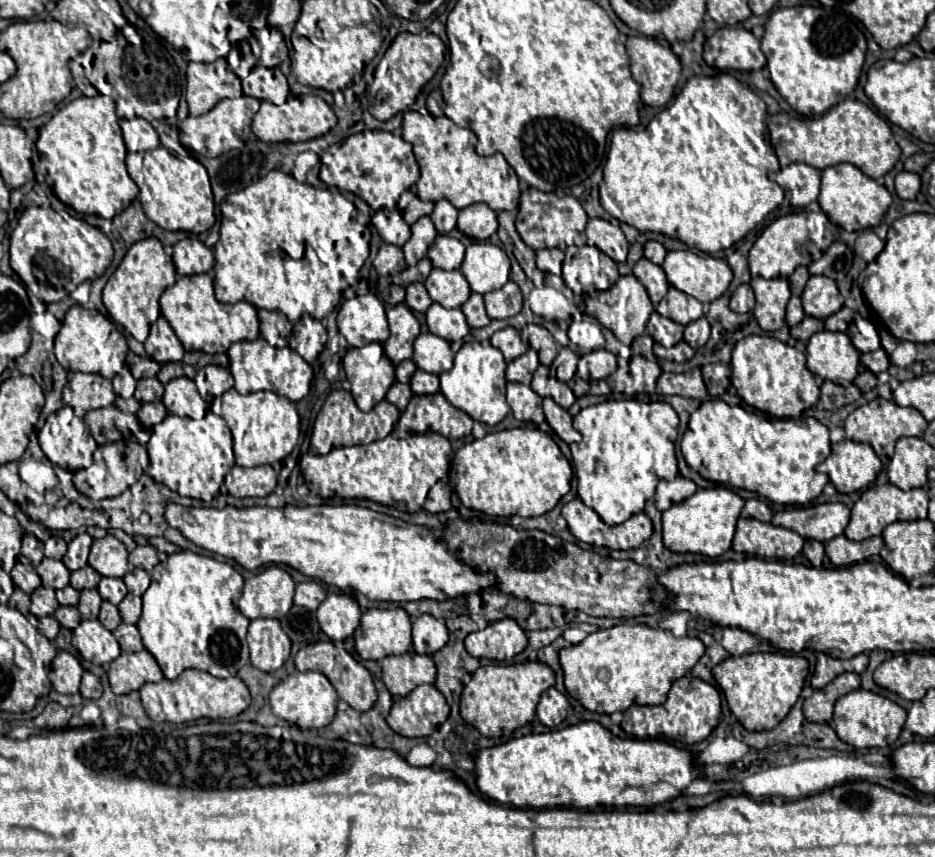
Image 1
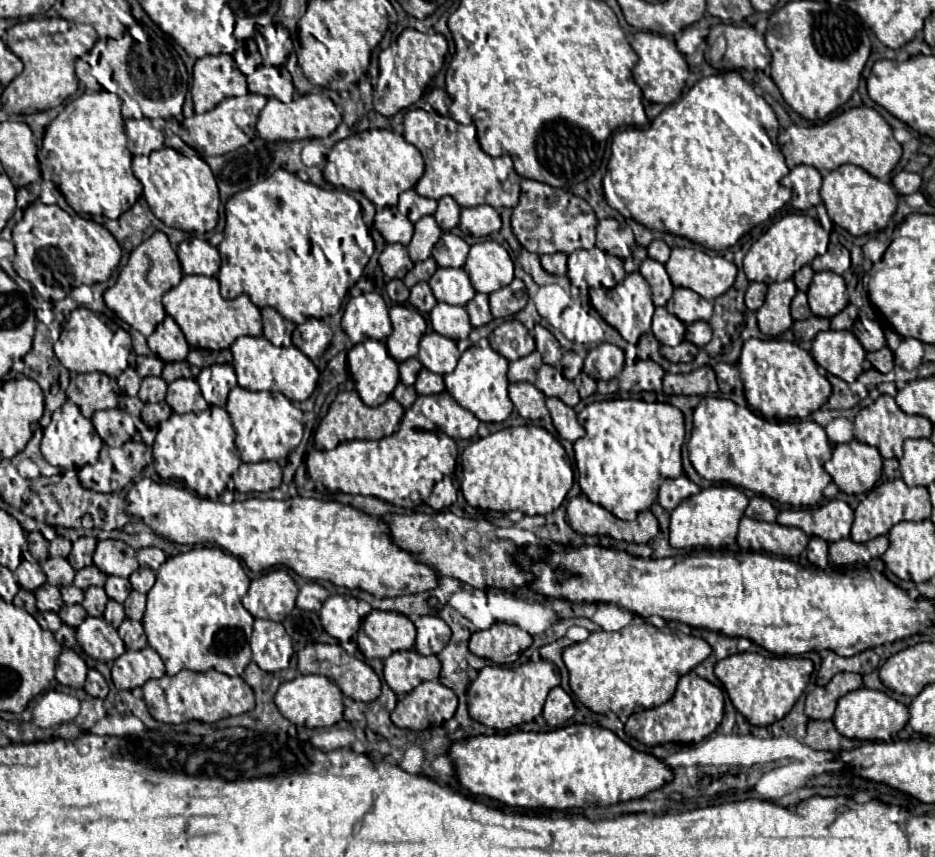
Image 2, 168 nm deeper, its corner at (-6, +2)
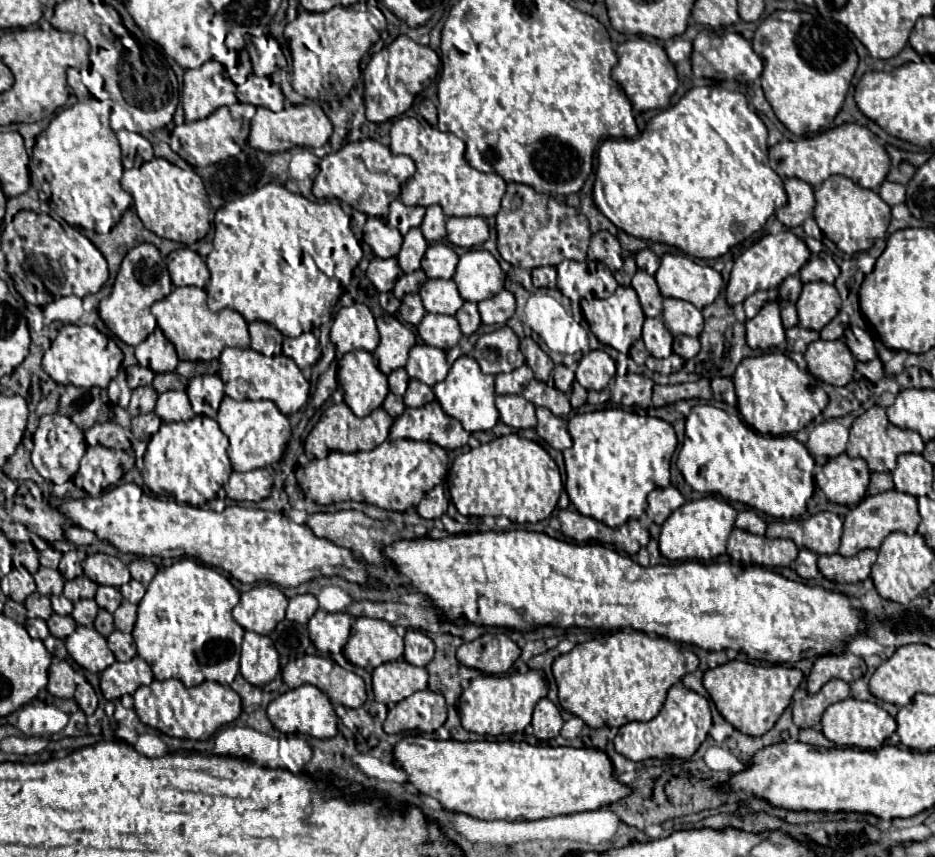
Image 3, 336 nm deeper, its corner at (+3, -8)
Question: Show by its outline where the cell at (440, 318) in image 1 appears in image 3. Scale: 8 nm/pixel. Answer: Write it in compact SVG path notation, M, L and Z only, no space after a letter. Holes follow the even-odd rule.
M425 314L417 330L427 346L435 346L441 350L451 350L453 346L459 344L459 338L461 338L461 328L455 316Z

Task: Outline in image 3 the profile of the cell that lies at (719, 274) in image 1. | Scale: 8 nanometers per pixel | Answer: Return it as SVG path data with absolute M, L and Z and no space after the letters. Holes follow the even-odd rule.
M665 254L655 274L663 296L681 298L703 310L723 288L723 278L711 266L701 266L681 254Z

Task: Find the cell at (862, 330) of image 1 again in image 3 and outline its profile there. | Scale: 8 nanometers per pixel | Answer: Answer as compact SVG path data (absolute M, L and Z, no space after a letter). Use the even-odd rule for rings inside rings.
M849 326L845 330L845 334L841 336L841 340L849 346L849 350L853 352L853 356L857 360L861 360L861 362L877 358L877 352L875 352L871 336L865 330L861 330L859 326Z

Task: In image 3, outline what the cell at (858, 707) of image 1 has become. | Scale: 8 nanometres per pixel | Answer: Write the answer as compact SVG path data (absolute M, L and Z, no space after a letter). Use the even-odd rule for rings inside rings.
M847 698L847 700L831 704L823 712L821 728L823 728L823 734L827 736L827 740L835 742L837 746L855 746L855 748L863 748L863 750L879 750L883 746L883 742L895 732L897 724L877 704L855 700L855 698Z

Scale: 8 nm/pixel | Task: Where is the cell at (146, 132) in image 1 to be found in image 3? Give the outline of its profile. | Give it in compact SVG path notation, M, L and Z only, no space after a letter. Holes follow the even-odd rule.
M119 130L117 140L121 144L123 168L139 168L143 162L153 160L153 146L141 134Z

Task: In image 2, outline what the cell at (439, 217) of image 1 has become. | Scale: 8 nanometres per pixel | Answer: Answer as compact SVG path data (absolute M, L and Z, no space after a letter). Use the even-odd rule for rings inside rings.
M444 196L444 198L438 200L438 210L436 210L434 218L444 232L454 230L460 222L460 206L454 202L454 198Z

